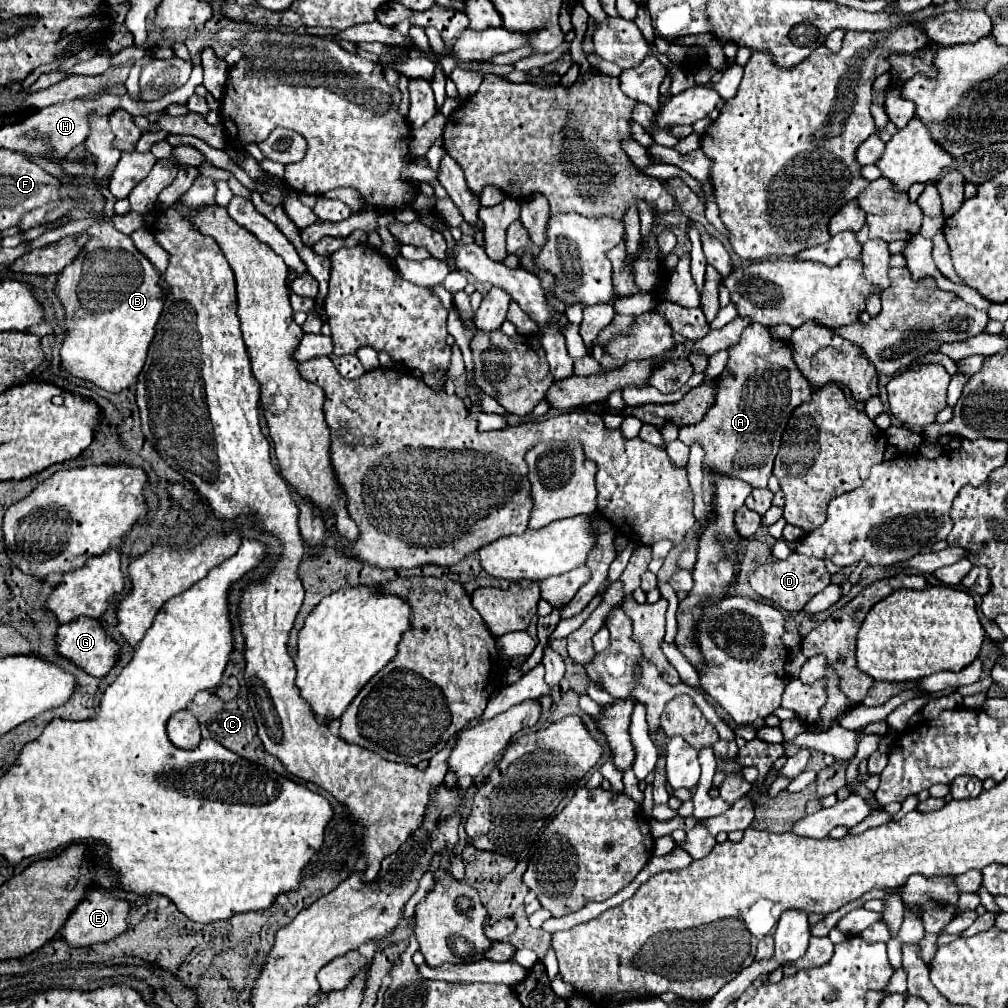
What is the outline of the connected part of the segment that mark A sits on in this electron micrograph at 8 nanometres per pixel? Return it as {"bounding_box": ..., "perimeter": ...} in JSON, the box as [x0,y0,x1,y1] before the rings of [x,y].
{"bounding_box":[679,323,813,489],"perimeter":[[[751,323],[743,329],[741,341],[729,349],[729,363],[719,377],[715,405],[701,423],[681,427],[679,439],[685,445],[693,441],[703,445],[703,463],[709,473],[719,471],[743,479],[753,489],[767,487],[787,419],[797,405],[811,399],[811,393],[813,387],[795,369],[789,345],[771,339],[769,329],[761,323]]]}

